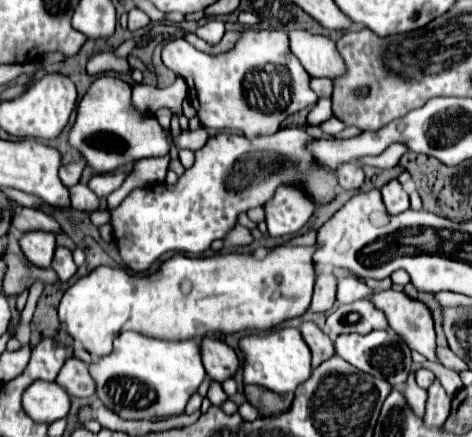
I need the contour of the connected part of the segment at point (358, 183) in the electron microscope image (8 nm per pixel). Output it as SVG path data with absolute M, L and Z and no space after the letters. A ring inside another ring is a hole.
M344 163L338 167L338 183L344 189L360 189L364 185L364 171L356 163Z

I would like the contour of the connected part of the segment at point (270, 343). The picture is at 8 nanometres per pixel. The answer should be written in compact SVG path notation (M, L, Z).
M284 327L278 331L270 331L266 335L246 335L240 339L240 349L244 353L242 375L244 383L262 385L274 393L286 395L294 393L298 385L308 381L312 375L312 355L308 345L302 341L300 329Z

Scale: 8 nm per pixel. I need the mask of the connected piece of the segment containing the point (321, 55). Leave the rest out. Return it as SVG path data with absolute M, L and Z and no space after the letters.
M289 31L292 55L304 65L310 77L328 77L334 79L344 73L342 57L336 51L334 41L322 35L310 35L308 31Z

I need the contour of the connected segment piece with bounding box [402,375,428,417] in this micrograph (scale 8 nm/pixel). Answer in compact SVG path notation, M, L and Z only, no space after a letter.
M410 375L408 385L406 385L406 389L404 389L402 393L404 393L404 397L408 399L408 405L414 409L414 413L416 413L418 417L422 417L422 415L424 415L424 409L426 409L426 401L428 401L428 391L424 391L424 389L420 389L420 387L416 385L414 375Z

